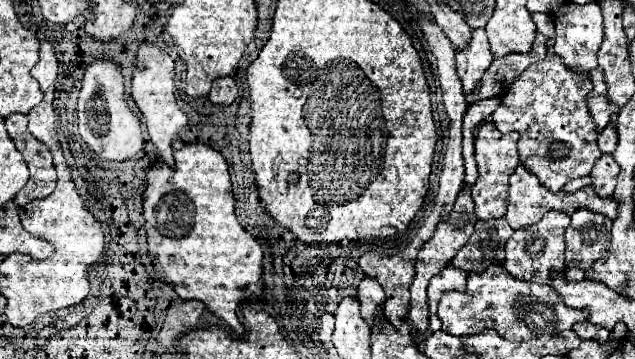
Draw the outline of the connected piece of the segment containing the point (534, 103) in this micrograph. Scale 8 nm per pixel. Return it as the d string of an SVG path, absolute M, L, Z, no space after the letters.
M548 49L548 55L542 61L532 63L512 83L512 87L504 95L504 103L492 113L492 121L502 133L510 133L510 131L520 133L520 139L518 139L520 161L524 163L524 167L530 173L534 173L538 177L538 181L548 191L554 191L554 193L564 191L564 185L568 181L572 181L576 177L590 175L594 163L602 157L602 153L596 145L596 135L598 135L596 123L592 123L592 117L588 115L588 107L586 107L586 95L590 91L592 91L590 77L564 67L564 63L560 63L556 53L552 49Z

